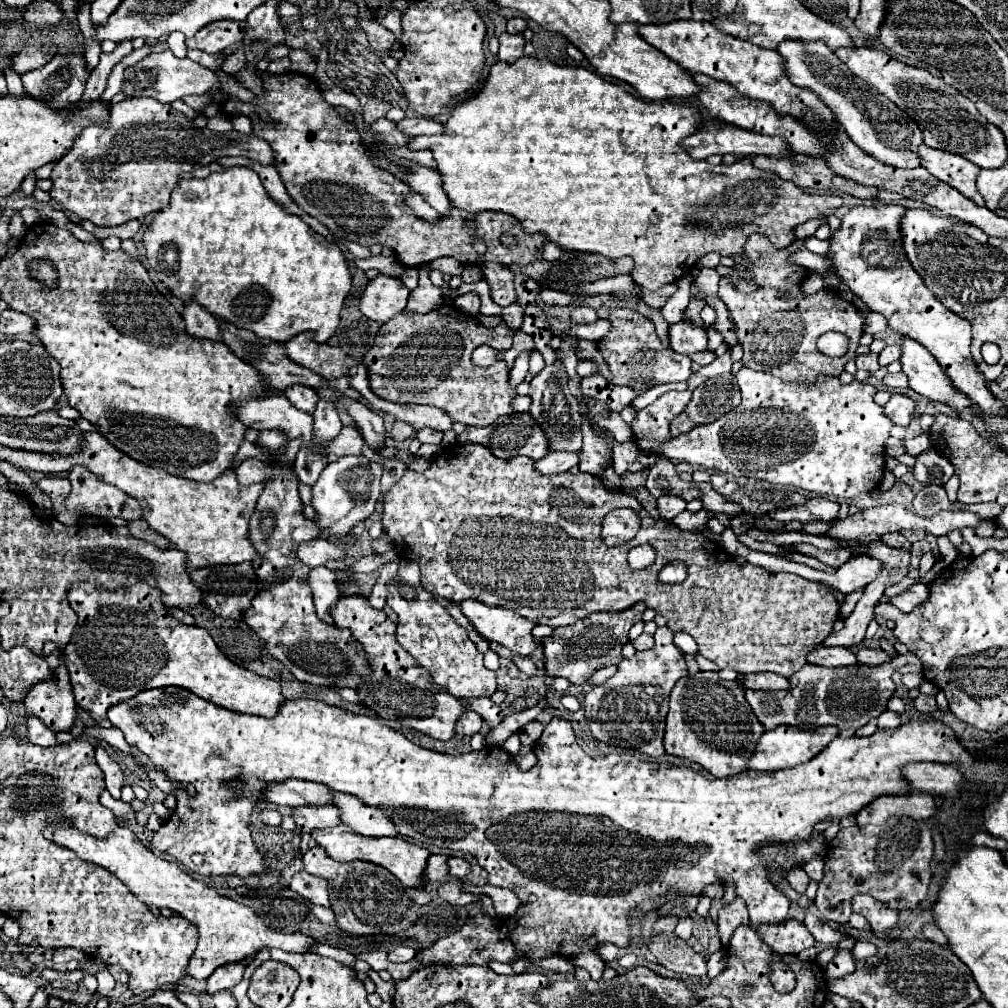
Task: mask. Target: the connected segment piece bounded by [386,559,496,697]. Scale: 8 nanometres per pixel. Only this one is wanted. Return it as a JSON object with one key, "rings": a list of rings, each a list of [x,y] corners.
{"rings":[[[406,559],[400,561],[398,573],[388,585],[386,603],[398,615],[398,643],[432,675],[434,683],[454,697],[490,697],[496,691],[496,673],[484,667],[484,655],[478,653],[476,645],[468,637],[468,631],[458,625],[448,609],[420,585],[418,563]]]}

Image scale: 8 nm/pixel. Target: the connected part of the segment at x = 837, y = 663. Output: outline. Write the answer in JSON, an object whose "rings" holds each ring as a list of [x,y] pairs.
{"rings":[[[818,645],[816,651],[810,651],[810,655],[806,655],[806,661],[822,667],[850,667],[858,663],[854,651],[846,647],[822,647],[822,645]]]}

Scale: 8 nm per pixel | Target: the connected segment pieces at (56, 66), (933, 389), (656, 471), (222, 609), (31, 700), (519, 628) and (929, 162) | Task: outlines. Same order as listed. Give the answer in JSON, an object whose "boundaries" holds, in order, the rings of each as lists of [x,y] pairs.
{"boundaries":[[[[56,55],[44,67],[28,71],[22,77],[24,91],[30,97],[48,101],[50,107],[68,107],[84,91],[88,71],[82,55]]],[[[904,337],[902,339],[902,371],[908,377],[908,387],[932,401],[944,403],[956,413],[970,407],[970,399],[962,395],[952,383],[950,377],[944,375],[938,361],[916,341]]],[[[660,457],[660,461],[656,463],[656,467],[652,467],[648,471],[646,489],[656,499],[662,497],[662,495],[678,495],[686,503],[688,501],[694,501],[694,499],[702,499],[702,493],[700,493],[698,485],[694,481],[690,481],[690,483],[682,481],[678,477],[672,461],[670,459],[664,459],[664,457]]],[[[248,561],[240,565],[214,565],[192,569],[190,579],[202,591],[202,603],[218,617],[242,619],[242,611],[250,607],[250,601],[258,593],[258,579]]],[[[62,657],[58,669],[54,671],[54,679],[34,685],[28,691],[24,705],[28,713],[36,715],[54,733],[72,729],[76,719],[76,701]]],[[[464,601],[460,605],[462,613],[474,625],[474,629],[488,641],[496,641],[508,647],[514,655],[530,655],[536,649],[532,627],[528,619],[522,619],[510,609],[488,607],[480,601]]],[[[926,145],[918,147],[918,157],[922,159],[922,167],[928,169],[936,179],[958,189],[976,205],[984,205],[984,199],[976,189],[976,177],[980,173],[980,167],[974,167],[974,163],[962,159],[960,155],[932,149]]]]}

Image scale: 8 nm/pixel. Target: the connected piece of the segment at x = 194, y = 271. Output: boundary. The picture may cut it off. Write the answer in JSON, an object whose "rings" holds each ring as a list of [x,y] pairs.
{"rings":[[[228,167],[208,179],[182,179],[172,191],[170,205],[156,213],[146,227],[142,243],[158,281],[182,303],[196,299],[210,315],[278,343],[286,343],[304,331],[312,331],[316,343],[326,343],[336,333],[342,303],[352,289],[342,249],[314,233],[300,217],[276,205],[262,187],[258,173],[248,167]]]}

